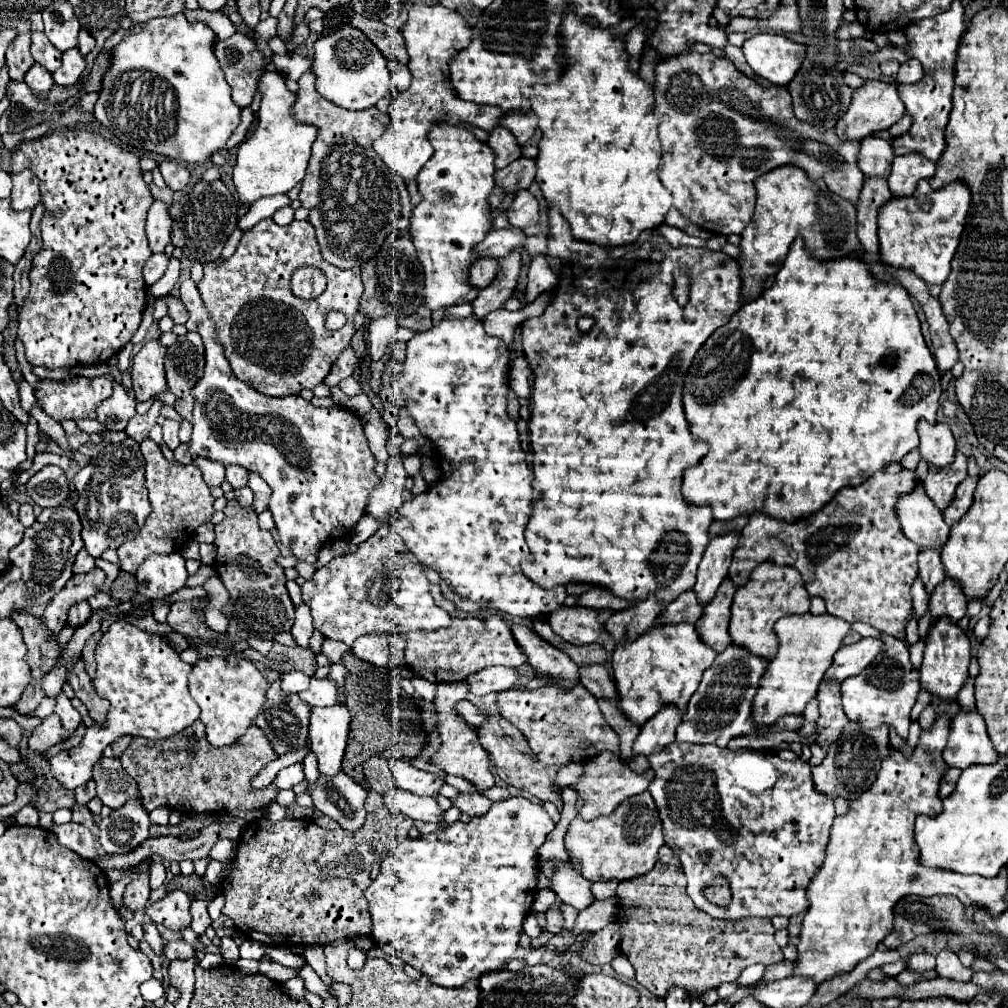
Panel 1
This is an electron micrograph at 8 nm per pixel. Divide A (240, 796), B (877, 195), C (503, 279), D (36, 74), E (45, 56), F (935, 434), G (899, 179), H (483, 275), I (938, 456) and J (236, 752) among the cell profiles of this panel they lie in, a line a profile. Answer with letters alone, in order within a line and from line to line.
A J
B
C
D
E
F I
G
H

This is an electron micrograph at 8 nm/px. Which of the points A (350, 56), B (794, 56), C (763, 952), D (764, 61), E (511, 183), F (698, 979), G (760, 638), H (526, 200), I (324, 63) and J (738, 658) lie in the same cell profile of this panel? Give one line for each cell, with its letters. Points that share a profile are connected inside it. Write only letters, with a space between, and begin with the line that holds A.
A I
B D
C F
E
G
H
J

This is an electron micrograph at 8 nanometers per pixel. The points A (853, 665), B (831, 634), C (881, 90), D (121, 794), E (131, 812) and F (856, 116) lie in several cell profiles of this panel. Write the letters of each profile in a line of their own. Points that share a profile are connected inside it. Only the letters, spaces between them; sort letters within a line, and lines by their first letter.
A
B
C F
D
E

